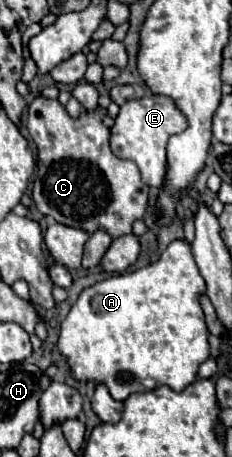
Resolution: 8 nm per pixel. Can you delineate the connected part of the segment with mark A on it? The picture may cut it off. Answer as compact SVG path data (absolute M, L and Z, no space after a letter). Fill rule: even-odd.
M175 239L159 257L159 261L147 265L147 267L141 267L137 271L131 271L131 273L125 273L125 275L115 275L115 277L109 277L105 281L99 281L87 289L83 289L83 293L79 295L77 303L71 307L67 319L63 321L63 327L61 327L61 335L59 335L59 351L69 359L69 365L71 365L71 371L73 371L73 377L79 379L79 381L91 381L95 379L97 383L105 383L111 391L111 397L117 399L117 401L125 401L131 393L141 393L141 391L151 391L159 385L169 385L173 391L183 391L187 385L191 385L195 379L197 379L197 369L203 361L209 359L209 329L205 325L205 315L203 315L203 309L201 309L201 303L199 303L199 297L205 293L205 281L203 277L199 275L199 269L193 261L193 255L191 255L191 245L187 241L179 241Z

